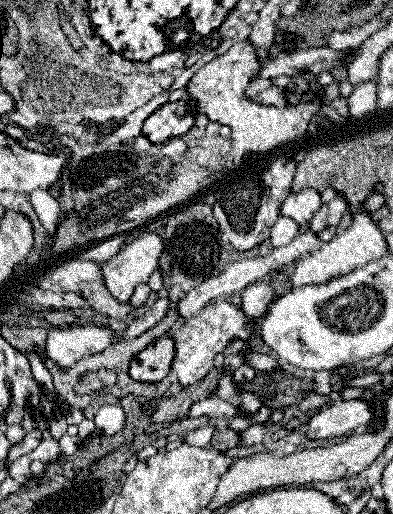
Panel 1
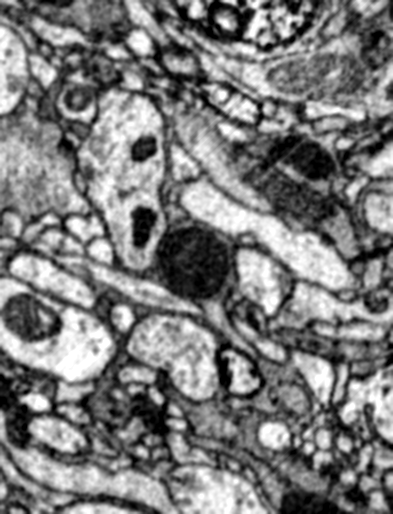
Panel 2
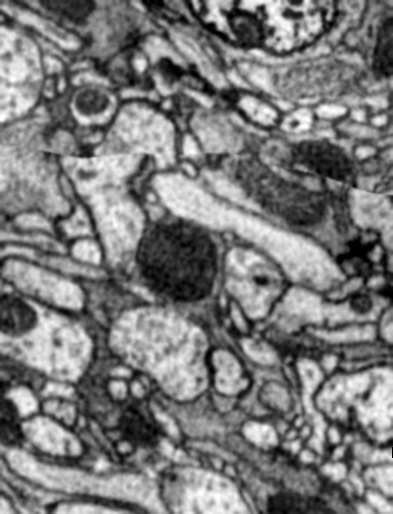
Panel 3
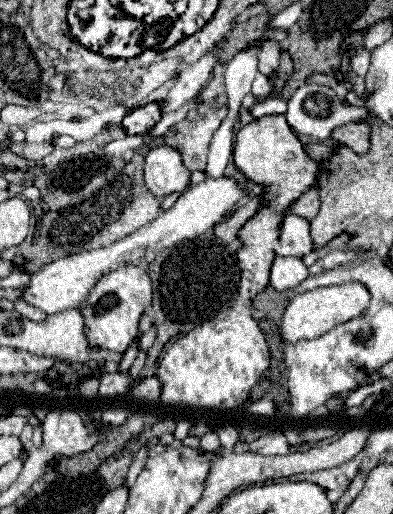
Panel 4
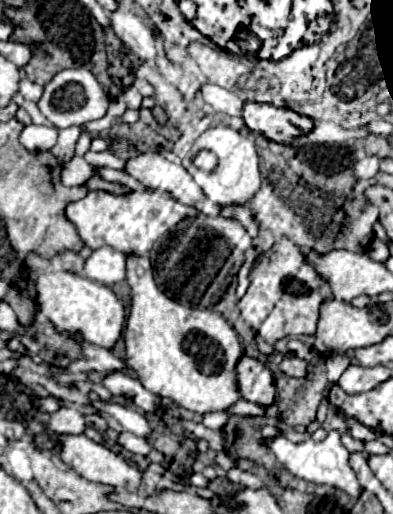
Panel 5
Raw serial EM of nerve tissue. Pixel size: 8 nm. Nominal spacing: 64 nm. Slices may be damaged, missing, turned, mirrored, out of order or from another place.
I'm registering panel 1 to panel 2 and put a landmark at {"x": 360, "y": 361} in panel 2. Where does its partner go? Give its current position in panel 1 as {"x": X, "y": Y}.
{"x": 14, "y": 326}

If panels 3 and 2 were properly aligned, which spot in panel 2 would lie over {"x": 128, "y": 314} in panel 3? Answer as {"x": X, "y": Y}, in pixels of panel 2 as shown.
{"x": 144, "y": 317}

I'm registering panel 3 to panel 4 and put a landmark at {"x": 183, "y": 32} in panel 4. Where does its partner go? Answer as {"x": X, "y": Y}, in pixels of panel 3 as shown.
{"x": 225, "y": 32}

